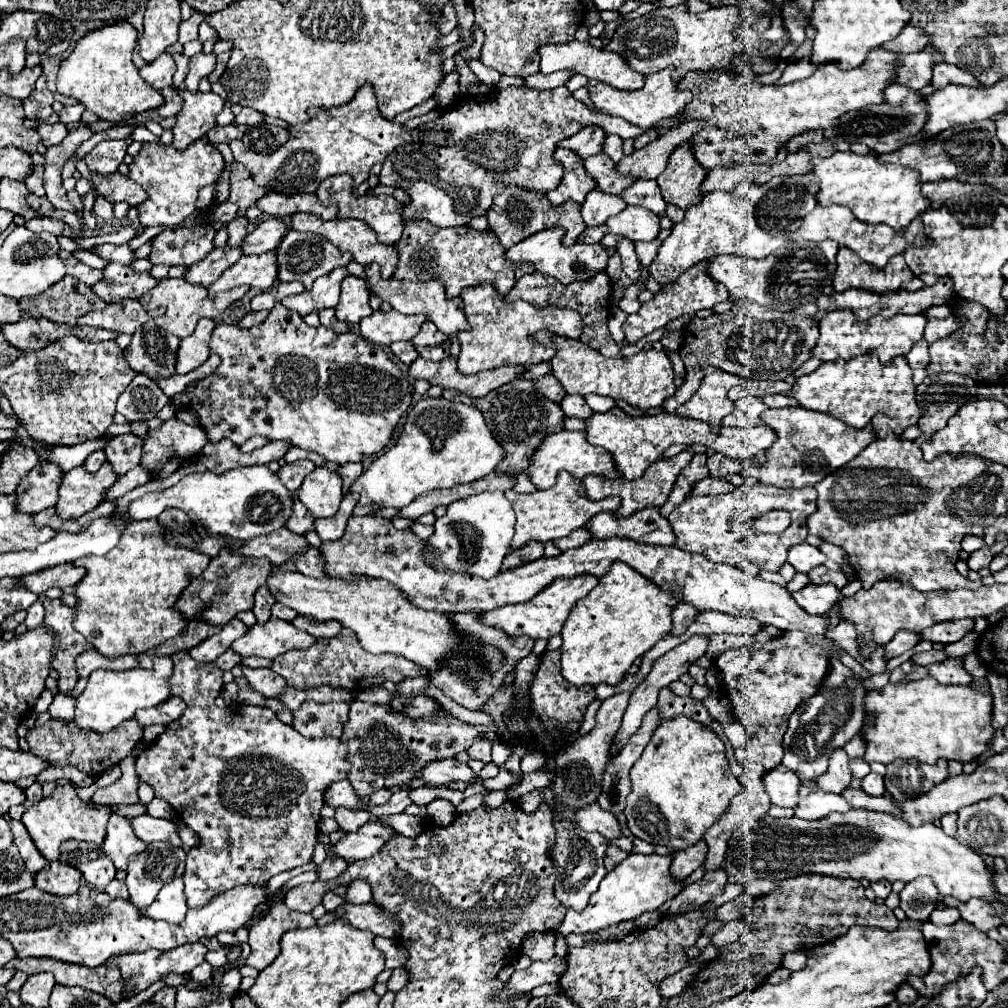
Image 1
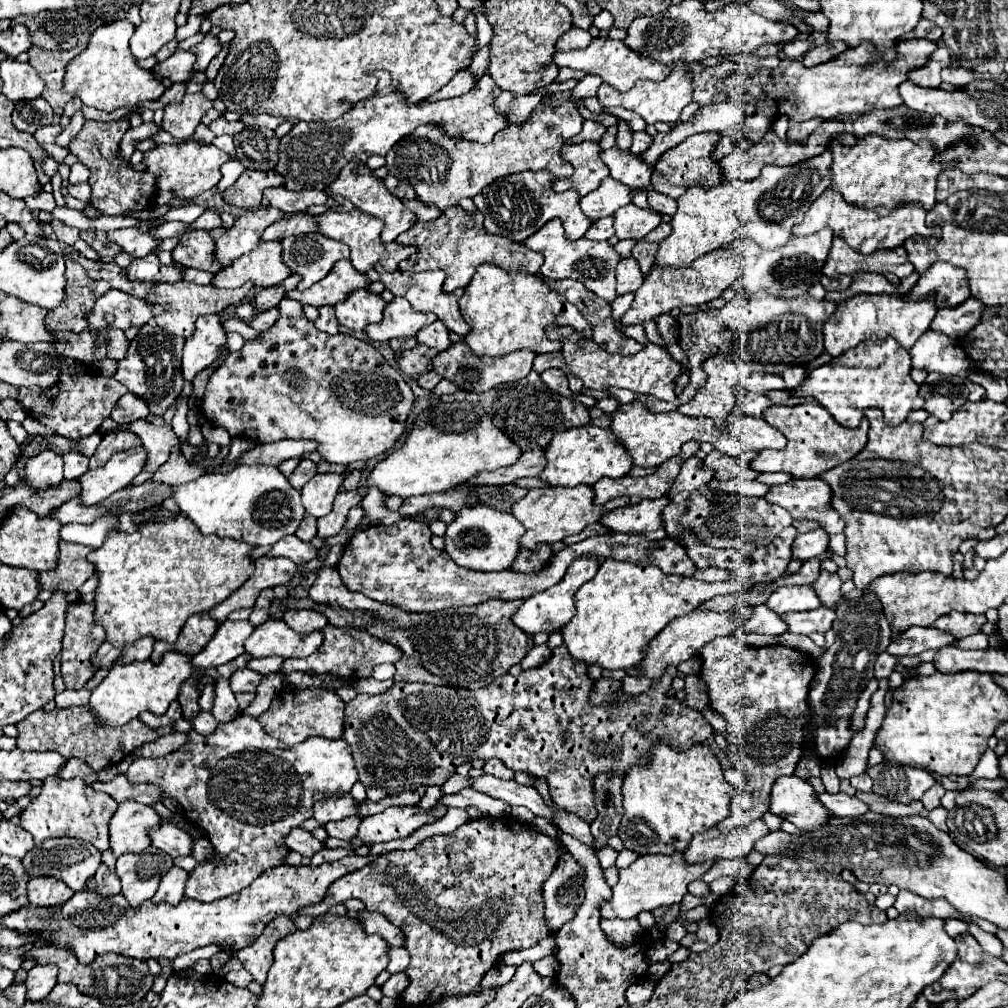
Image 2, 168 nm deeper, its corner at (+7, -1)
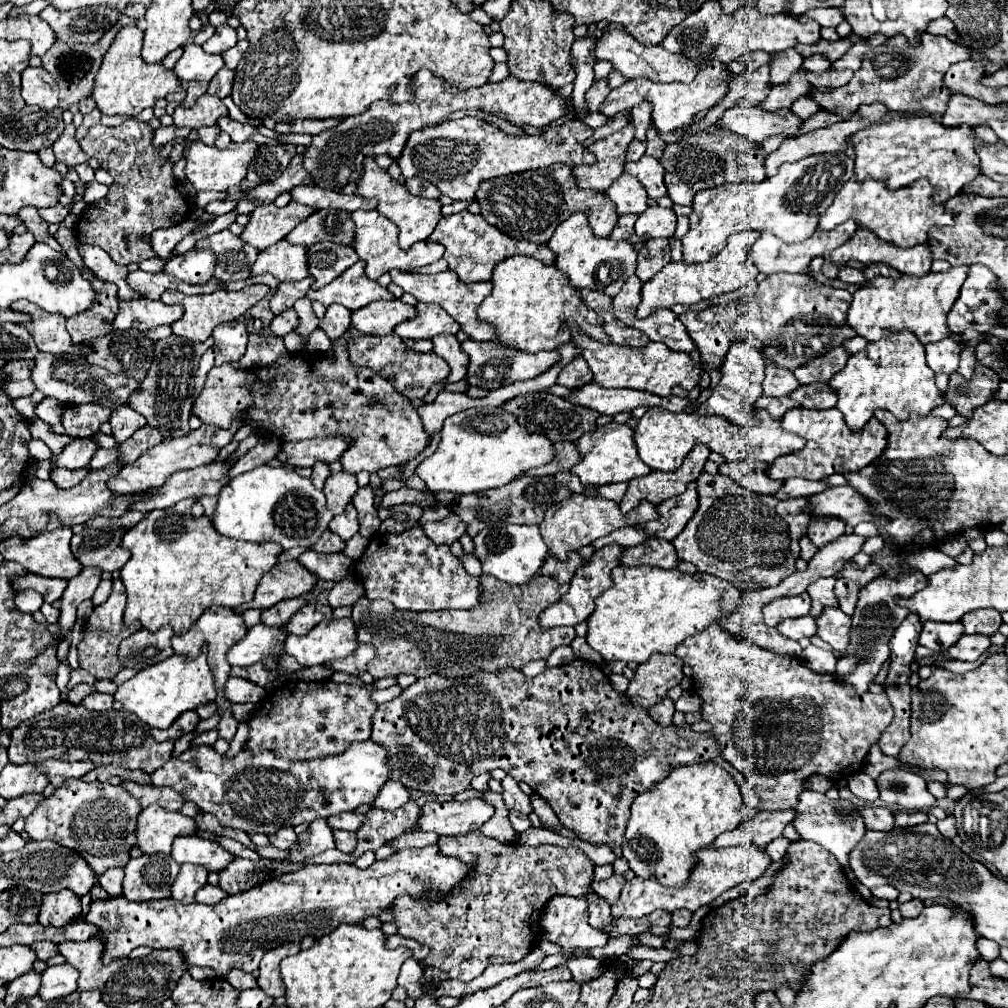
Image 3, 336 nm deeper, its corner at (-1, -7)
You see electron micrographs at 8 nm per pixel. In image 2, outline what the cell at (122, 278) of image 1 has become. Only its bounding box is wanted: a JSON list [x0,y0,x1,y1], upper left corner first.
[125,255,181,283]

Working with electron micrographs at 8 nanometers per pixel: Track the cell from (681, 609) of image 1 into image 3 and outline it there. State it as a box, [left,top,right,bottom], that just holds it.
[807,577,837,617]

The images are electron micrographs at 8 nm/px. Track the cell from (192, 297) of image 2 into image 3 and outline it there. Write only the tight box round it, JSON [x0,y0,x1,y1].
[161,285,269,341]

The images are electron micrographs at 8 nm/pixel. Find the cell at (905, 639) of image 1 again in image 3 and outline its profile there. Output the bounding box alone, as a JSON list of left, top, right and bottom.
[943,635,991,661]

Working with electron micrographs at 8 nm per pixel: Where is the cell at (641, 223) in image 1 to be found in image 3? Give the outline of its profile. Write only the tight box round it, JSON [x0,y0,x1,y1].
[635,205,677,239]

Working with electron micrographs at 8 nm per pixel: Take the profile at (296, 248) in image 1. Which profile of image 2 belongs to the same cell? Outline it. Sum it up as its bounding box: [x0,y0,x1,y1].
[281,233,349,291]

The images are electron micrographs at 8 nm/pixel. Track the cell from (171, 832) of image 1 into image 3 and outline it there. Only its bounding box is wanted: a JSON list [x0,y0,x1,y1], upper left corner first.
[173,835,235,873]

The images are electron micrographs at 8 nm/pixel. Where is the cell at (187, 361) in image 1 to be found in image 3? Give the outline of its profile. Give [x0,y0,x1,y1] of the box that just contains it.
[213,321,249,365]

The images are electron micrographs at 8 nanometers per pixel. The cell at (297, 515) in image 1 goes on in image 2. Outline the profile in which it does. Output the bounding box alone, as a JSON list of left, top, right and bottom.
[295,515,317,541]

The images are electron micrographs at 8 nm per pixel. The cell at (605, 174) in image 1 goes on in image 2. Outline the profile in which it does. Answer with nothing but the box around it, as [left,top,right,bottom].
[601,149,653,189]

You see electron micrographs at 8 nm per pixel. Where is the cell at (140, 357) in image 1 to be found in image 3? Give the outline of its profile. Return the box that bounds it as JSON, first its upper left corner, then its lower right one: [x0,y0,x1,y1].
[129,335,213,437]

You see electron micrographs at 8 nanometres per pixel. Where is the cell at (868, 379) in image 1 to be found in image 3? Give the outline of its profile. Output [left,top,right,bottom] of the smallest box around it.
[829,331,943,431]

